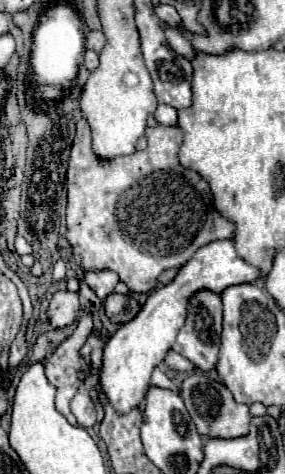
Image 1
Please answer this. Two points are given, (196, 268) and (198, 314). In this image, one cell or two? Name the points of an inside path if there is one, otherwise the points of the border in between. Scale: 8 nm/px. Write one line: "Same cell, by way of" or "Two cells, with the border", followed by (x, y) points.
Two cells, with the border (173, 349), (176, 336), (186, 321), (190, 296), (194, 292), (199, 292), (203, 289), (221, 293)

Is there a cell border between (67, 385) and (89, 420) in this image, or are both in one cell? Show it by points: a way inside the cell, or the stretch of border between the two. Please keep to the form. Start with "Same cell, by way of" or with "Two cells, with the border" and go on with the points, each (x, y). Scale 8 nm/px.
Two cells, with the border (77, 425), (77, 420), (76, 417), (72, 414), (70, 404), (72, 398), (74, 398), (74, 396), (82, 388)

